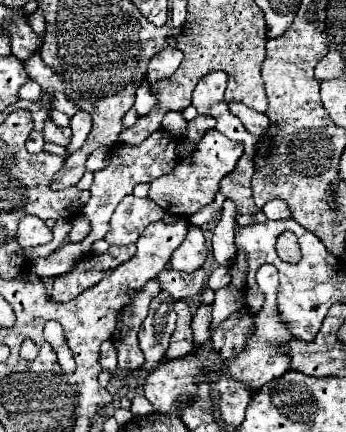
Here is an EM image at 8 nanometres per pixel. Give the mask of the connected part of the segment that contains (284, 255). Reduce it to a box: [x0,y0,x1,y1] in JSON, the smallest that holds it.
[277,231,299,263]

